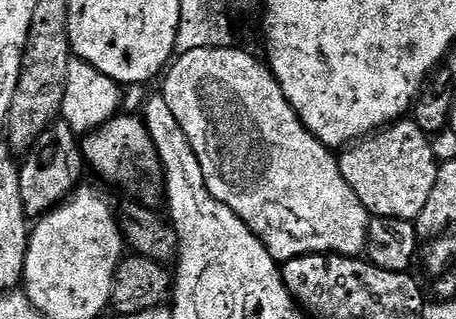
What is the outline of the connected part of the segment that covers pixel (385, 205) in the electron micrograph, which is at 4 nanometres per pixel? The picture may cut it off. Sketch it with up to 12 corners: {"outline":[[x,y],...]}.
{"outline":[[401,119],[345,148],[373,218],[415,222],[436,182],[429,134]]}

